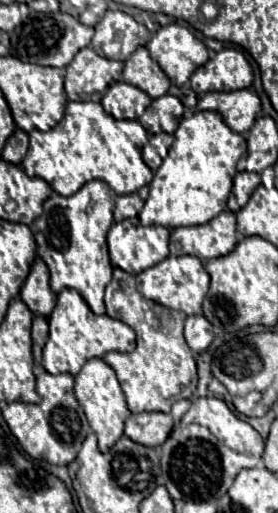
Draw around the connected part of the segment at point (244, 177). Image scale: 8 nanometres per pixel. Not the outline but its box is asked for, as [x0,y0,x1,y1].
[229,173,261,211]

